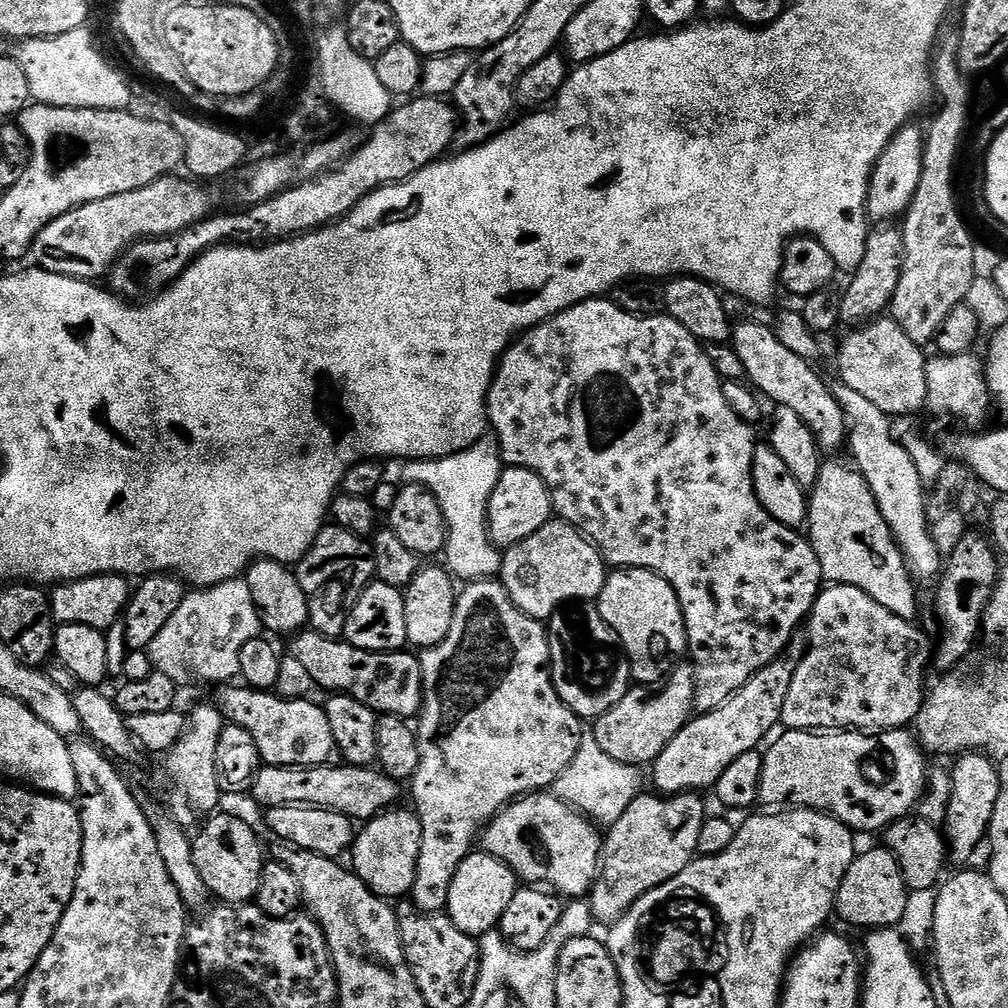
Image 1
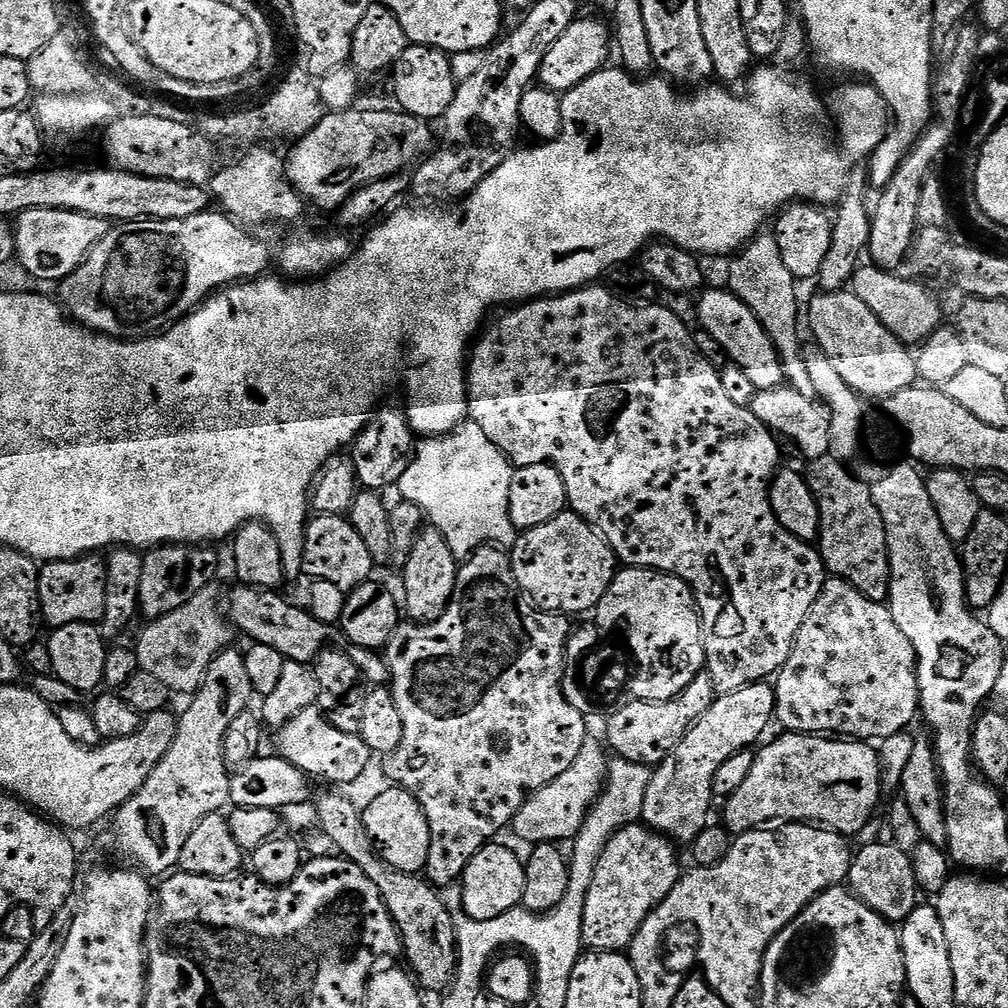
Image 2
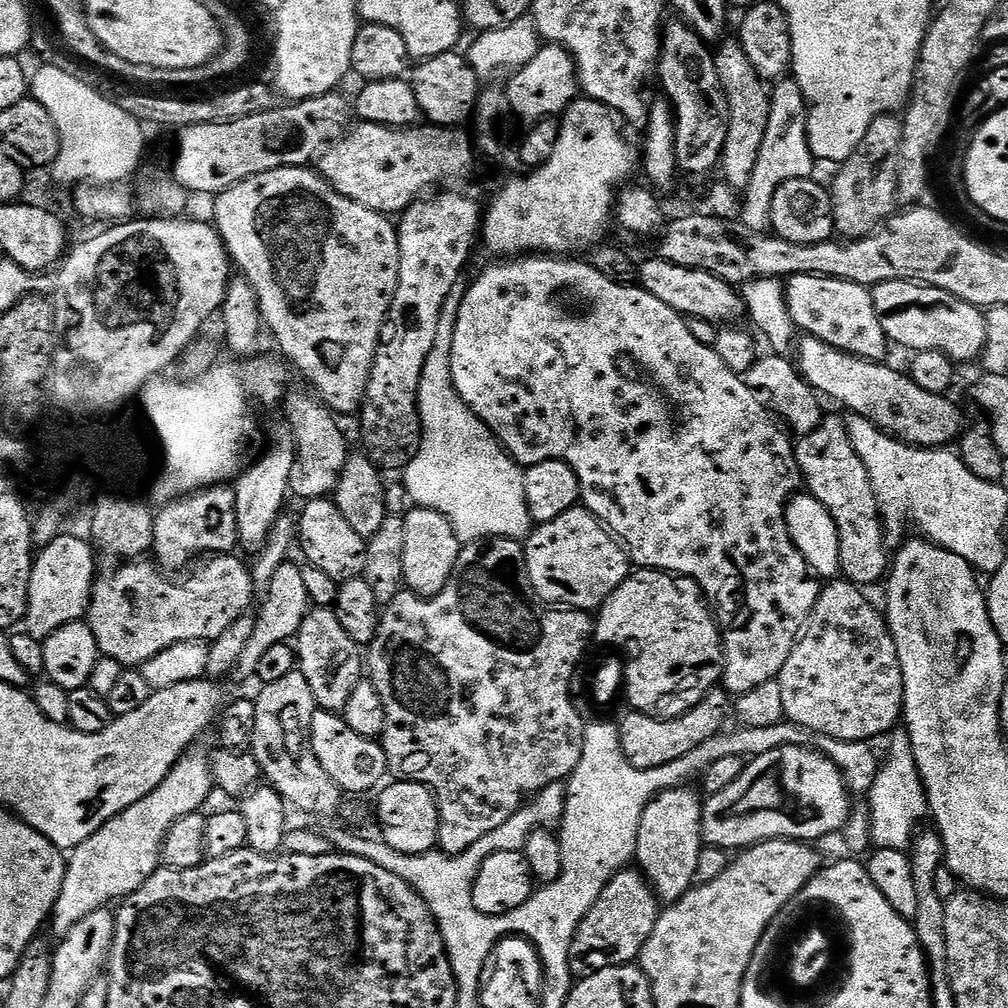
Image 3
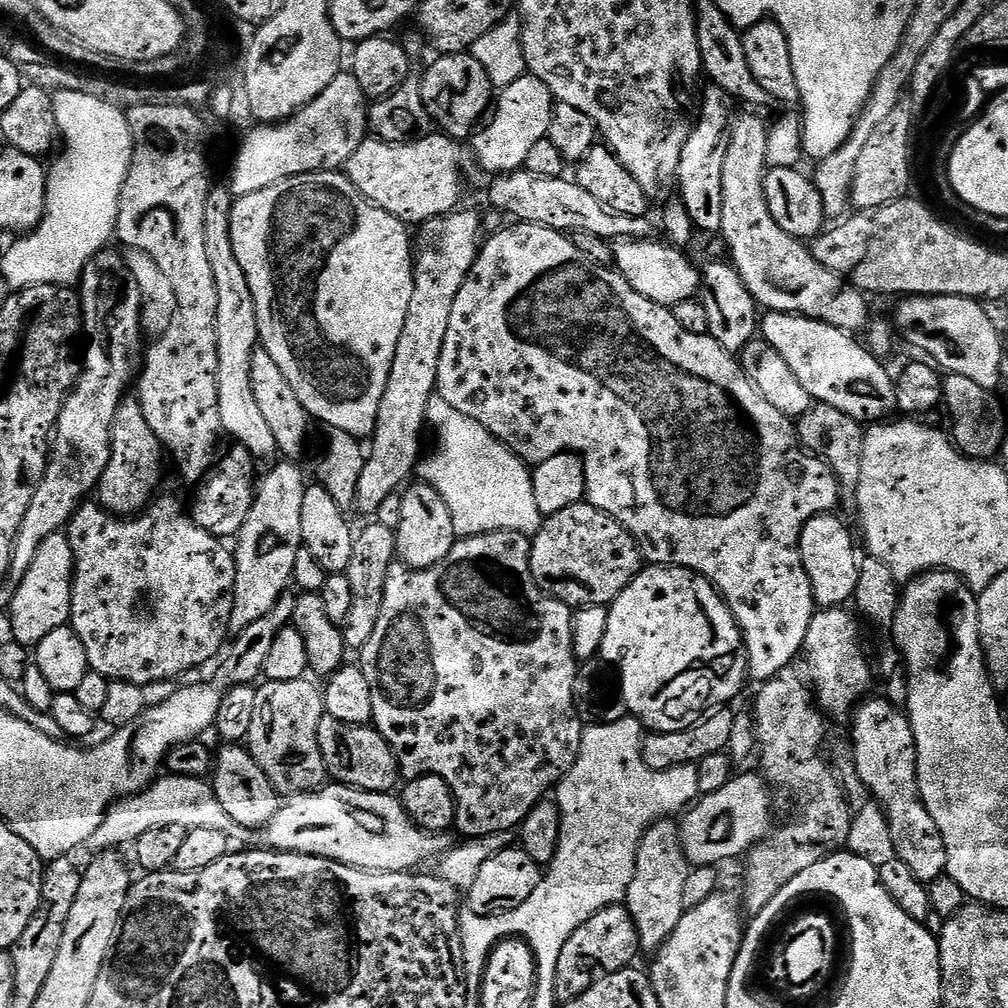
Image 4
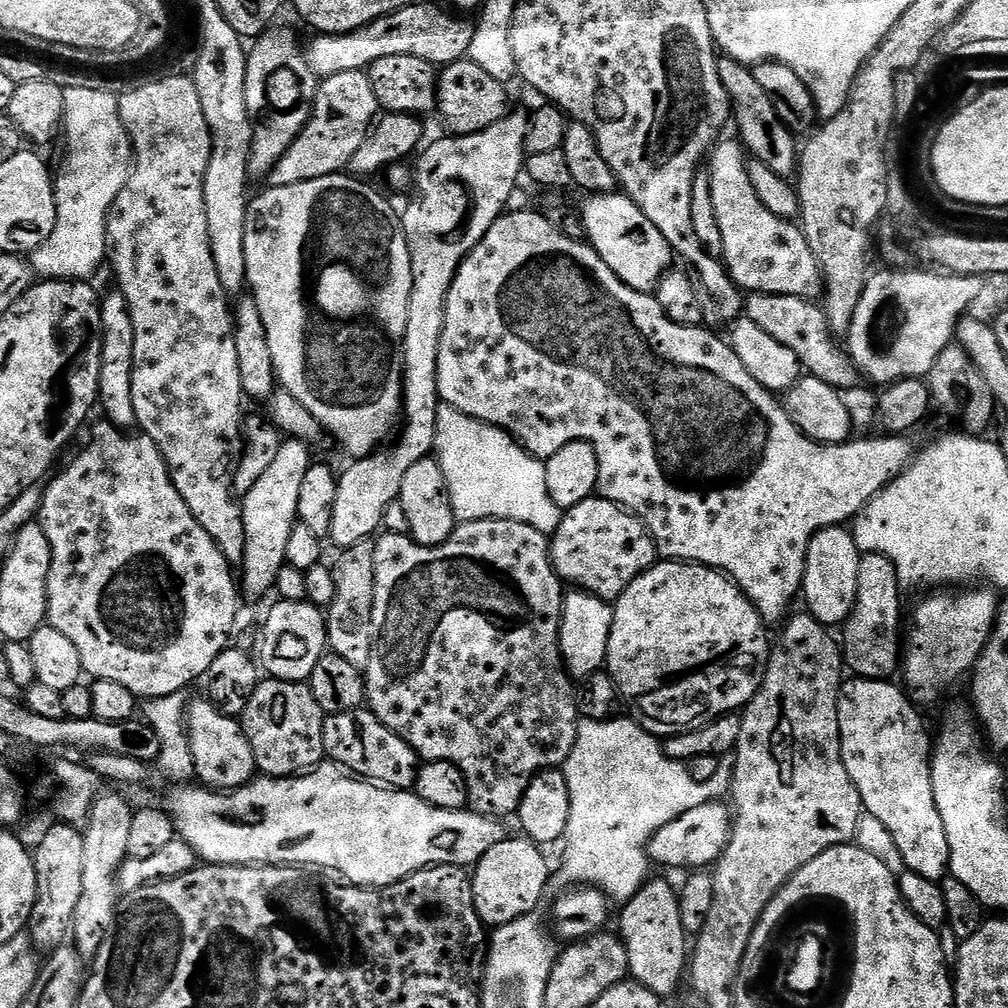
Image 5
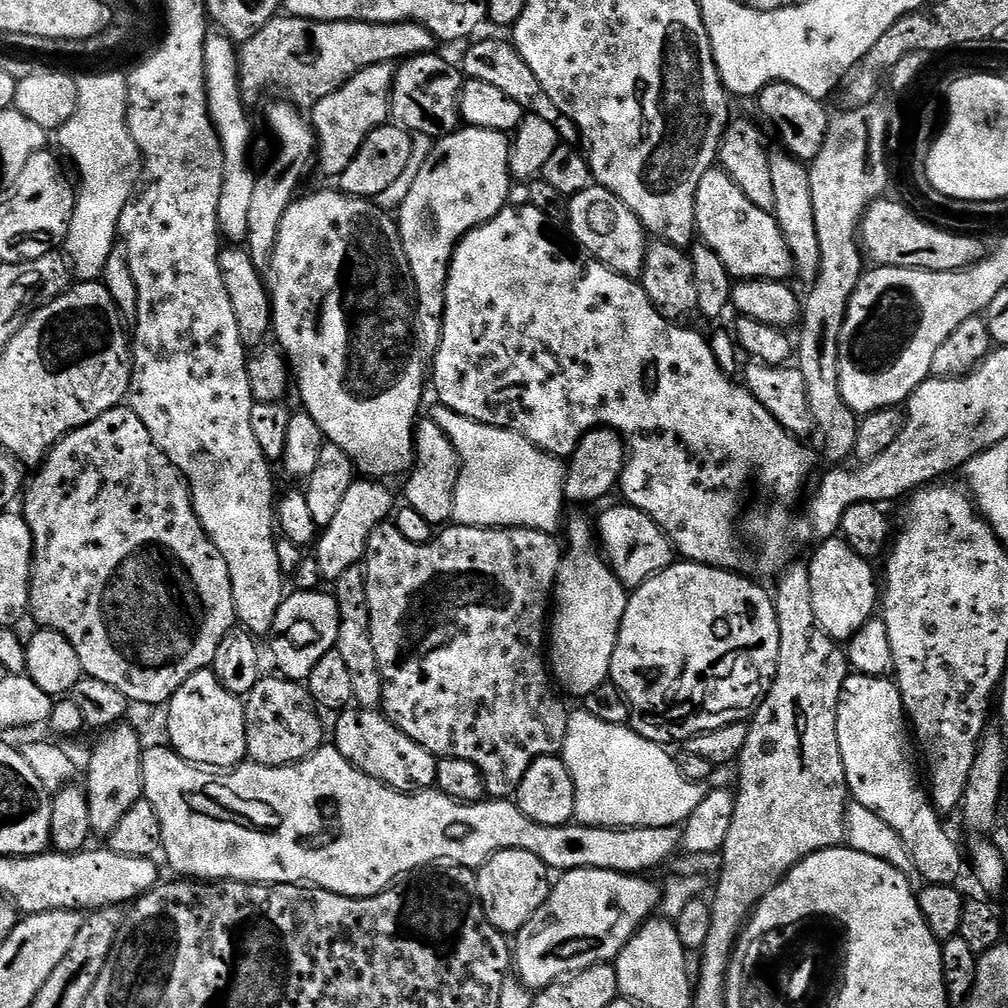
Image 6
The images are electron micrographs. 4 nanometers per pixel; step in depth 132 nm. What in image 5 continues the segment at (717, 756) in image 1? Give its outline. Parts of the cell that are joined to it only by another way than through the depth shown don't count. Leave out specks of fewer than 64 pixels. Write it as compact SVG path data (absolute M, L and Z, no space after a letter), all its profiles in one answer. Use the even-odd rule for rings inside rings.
M649 879L619 912L618 935L626 946L629 977L654 994L672 998L680 988L680 979L683 976L685 979L686 965L690 960L690 936L682 926L677 889L664 880Z

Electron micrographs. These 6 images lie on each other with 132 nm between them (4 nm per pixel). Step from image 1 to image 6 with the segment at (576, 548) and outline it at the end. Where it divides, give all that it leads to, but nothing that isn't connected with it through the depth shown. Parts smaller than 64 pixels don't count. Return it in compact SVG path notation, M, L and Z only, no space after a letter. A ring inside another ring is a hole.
M623 502L617 504L617 508L608 508L600 516L598 544L614 575L625 588L635 590L642 587L651 576L658 575L673 564L674 549L667 534L650 517L642 514L642 510L631 508Z

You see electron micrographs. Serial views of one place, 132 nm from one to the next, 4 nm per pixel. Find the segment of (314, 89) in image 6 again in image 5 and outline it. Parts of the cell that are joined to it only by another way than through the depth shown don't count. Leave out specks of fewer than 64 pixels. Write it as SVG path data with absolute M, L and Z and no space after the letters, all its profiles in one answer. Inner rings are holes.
M414 2L405 8L399 8L397 12L391 12L380 16L374 22L362 26L353 32L338 34L337 36L313 35L312 45L307 45L306 55L313 72L317 77L327 78L334 74L346 74L347 72L363 72L378 58L391 58L394 54L411 54L413 58L422 58L422 62L430 62L437 66L453 64L465 59L470 50L470 42L474 42L475 23L470 19L463 20L463 15L453 14L447 7L439 8L436 4L420 4Z

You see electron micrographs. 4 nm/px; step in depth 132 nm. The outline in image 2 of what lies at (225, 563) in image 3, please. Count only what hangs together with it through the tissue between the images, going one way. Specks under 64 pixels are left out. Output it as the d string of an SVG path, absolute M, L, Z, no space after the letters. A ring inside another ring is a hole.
M249 584L235 587L222 600L222 611L233 629L237 633L245 632L251 643L271 646L284 656L285 661L293 660L307 665L311 665L329 647L328 639L331 638L333 629L318 622L318 618L314 618L307 607L295 608L294 605L287 604L279 596L279 591L270 588L251 588Z

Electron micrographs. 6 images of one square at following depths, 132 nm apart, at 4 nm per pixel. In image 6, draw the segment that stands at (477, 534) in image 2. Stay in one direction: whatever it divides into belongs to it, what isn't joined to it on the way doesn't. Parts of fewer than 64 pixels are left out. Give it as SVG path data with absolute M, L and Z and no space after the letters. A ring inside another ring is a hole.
M436 406L436 409L430 412L430 418L443 428L460 454L460 471L456 477L452 511L452 520L457 525L466 528L533 528L539 532L553 534L559 533L559 528L561 531L566 520L566 468L563 463L559 464L556 461L559 459L555 455L545 452L543 448L537 448L535 444L522 438L517 432L510 431L509 428L495 428L483 424L443 406Z

